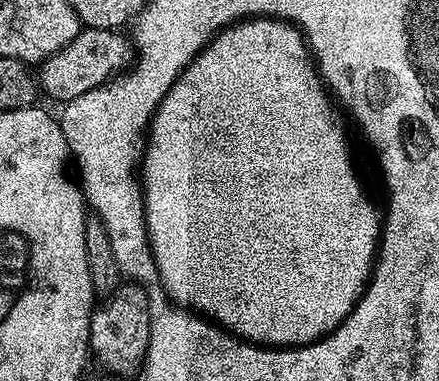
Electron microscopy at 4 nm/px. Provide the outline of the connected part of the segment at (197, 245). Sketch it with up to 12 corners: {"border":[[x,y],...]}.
{"border":[[228,25],[151,116],[174,304],[264,347],[354,311],[381,213],[300,30]]}

